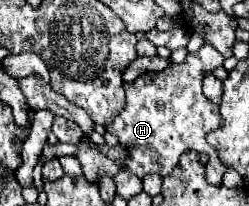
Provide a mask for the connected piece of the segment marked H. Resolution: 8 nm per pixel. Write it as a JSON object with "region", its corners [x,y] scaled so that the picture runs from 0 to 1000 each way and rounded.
{"region":[[[819,214],[795,252],[763,252],[731,311],[683,311],[651,350],[578,350],[538,398],[498,408],[506,427],[506,515],[474,553],[474,573],[434,612],[434,641],[474,660],[482,699],[506,718],[514,767],[498,786],[442,777],[402,728],[378,728],[345,699],[313,699],[305,767],[329,796],[337,854],[361,883],[394,883],[410,835],[442,854],[474,825],[522,825],[554,864],[586,845],[651,845],[675,854],[715,796],[723,757],[755,728],[803,728],[843,757],[843,796],[827,806],[827,864],[843,893],[892,893],[892,854],[908,835],[908,796],[876,767],[859,709],[827,689],[827,650],[884,612],[876,505],[843,495],[811,456],[811,379],[827,350],[900,311],[900,272],[843,214]]]}

